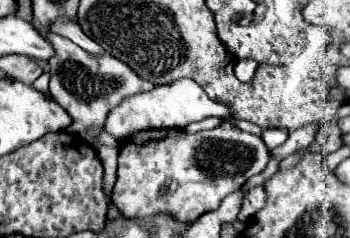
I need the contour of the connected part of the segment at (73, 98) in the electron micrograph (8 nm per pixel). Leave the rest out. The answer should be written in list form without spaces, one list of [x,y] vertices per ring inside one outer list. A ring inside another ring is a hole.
[[[36,25],[36,29],[40,29],[44,33],[44,37],[48,37],[48,41],[52,41],[52,49],[56,49],[56,53],[48,59],[48,65],[50,65],[48,73],[52,77],[50,93],[58,101],[58,105],[62,105],[74,119],[74,123],[70,125],[70,131],[78,133],[88,143],[92,143],[92,137],[96,135],[96,131],[100,127],[104,127],[106,115],[114,105],[118,105],[128,95],[150,91],[154,87],[150,81],[140,79],[128,65],[124,65],[122,61],[116,61],[108,53],[104,53],[102,57],[96,59],[96,57],[90,57],[86,51],[82,51],[72,41],[68,41],[66,37],[62,37],[62,35],[56,37],[56,33],[52,33],[40,25]]]

